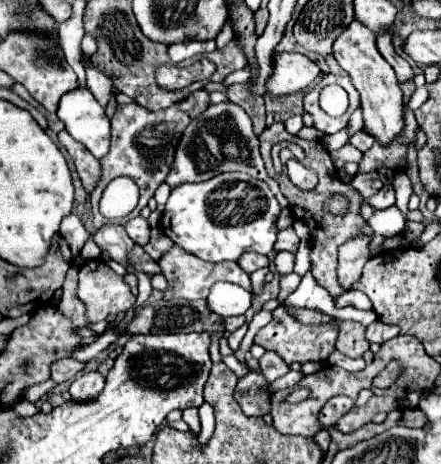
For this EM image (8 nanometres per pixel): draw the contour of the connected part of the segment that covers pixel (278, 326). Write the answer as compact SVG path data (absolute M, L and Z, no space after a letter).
M284 305L276 307L272 311L272 321L262 327L254 339L256 345L262 345L266 351L274 351L278 353L288 365L290 363L308 363L308 361L326 361L330 357L330 353L336 349L336 335L338 331L334 331L334 327L330 325L318 325L318 327L306 327L302 323L298 323L294 317L288 315L288 311L284 309Z

